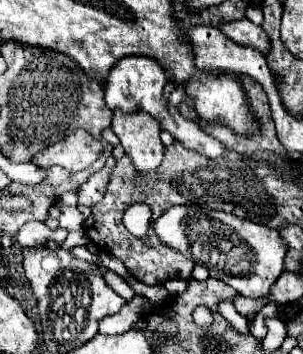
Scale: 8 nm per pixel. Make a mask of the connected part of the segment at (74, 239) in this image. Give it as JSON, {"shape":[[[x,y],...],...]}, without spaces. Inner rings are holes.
{"shape":[[[82,229],[69,233],[66,240],[63,243],[60,243],[60,248],[70,250],[76,246],[85,246],[89,242],[88,236],[86,236],[86,233]]]}

